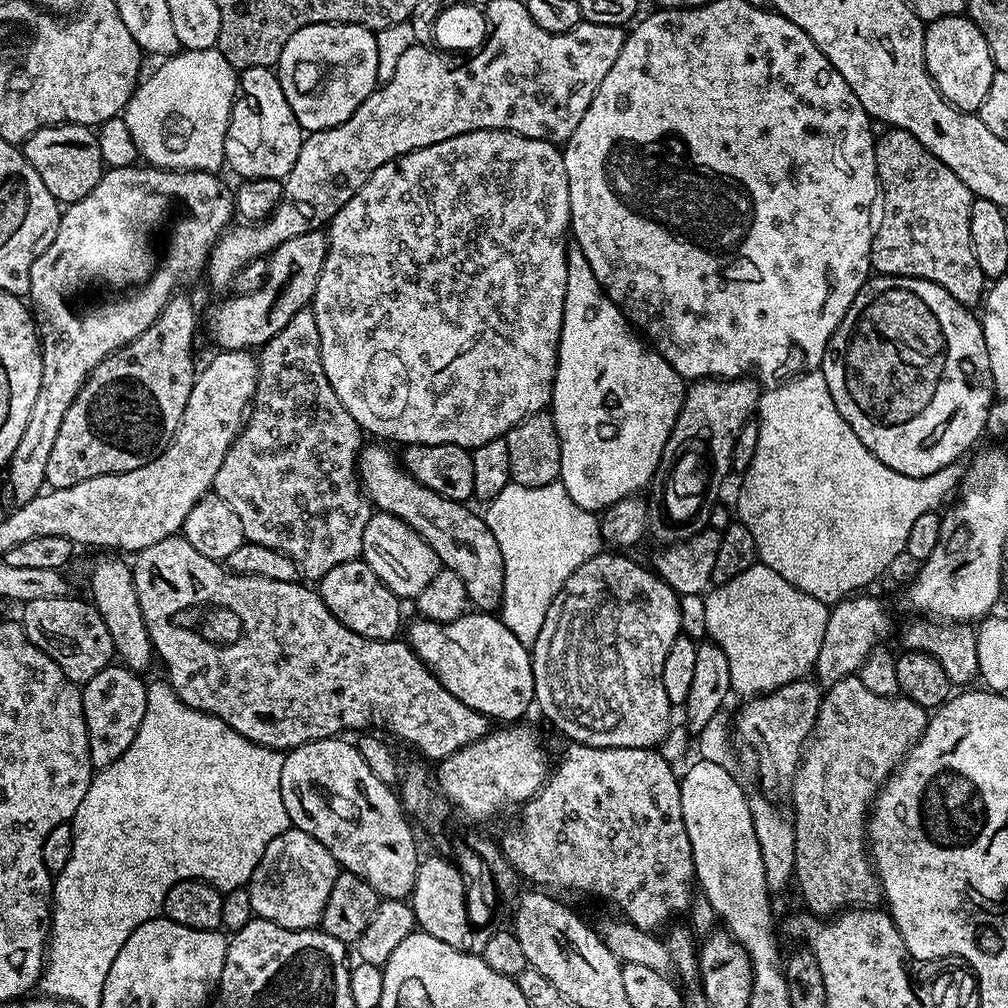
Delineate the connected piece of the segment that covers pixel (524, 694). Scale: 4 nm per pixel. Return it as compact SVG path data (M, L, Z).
M468 610L456 620L445 624L440 624L437 620L416 618L409 628L407 625L406 640L412 645L418 658L422 658L422 662L438 678L438 682L442 682L442 686L446 686L446 690L450 690L450 694L454 694L458 702L466 702L470 710L478 710L496 722L516 722L527 717L524 715L527 714L528 707L533 707L536 687L530 648L515 638L499 615Z

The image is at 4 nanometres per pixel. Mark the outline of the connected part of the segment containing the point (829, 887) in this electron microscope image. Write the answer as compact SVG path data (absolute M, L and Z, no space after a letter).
M859 675L847 676L827 685L820 701L816 725L802 749L800 765L792 777L792 808L796 811L796 867L794 884L800 887L803 907L807 911L828 918L849 908L876 906L881 903L880 882L870 859L866 839L866 817L876 793L884 781L896 771L896 765L920 741L930 716L922 707L908 700L903 694L879 696L862 686Z

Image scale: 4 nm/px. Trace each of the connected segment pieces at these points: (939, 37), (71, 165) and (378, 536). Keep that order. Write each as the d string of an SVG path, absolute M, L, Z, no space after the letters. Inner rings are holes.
M967 15L943 16L931 21L924 29L926 66L936 88L945 100L962 112L975 113L982 106L990 82L998 71L992 62L990 46L982 38L982 30Z
M51 124L25 140L22 151L30 166L38 170L38 178L46 182L46 190L61 204L67 206L86 198L98 186L106 171L98 135L86 124Z
M377 511L370 518L364 535L364 550L362 558L378 574L378 578L392 591L395 596L401 598L415 598L426 586L430 586L430 578L441 570L438 554L427 542L406 522L390 512Z

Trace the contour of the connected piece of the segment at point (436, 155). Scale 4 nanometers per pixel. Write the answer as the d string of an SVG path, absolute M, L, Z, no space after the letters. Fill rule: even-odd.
M483 128L483 129L482 129L482 130L478 130L478 131L477 131L477 132L467 132L467 133L466 133L466 134L458 134L458 135L457 135L457 136L455 136L455 137L454 137L454 138L446 138L446 139L445 139L445 140L443 140L443 141L442 141L442 142L438 142L438 143L437 143L437 144L431 144L431 145L430 145L430 146L426 146L426 147L425 147L425 148L416 148L416 149L414 149L414 151L413 151L413 152L407 152L407 154L405 154L405 156L400 156L400 157L398 157L398 159L397 159L397 160L391 160L391 161L390 161L390 162L386 162L386 163L385 163L385 164L383 164L383 165L382 165L382 166L378 166L378 170L374 170L374 171L373 171L373 172L372 172L372 173L371 173L371 174L370 174L370 178L369 178L369 179L368 179L368 180L367 180L367 182L365 182L365 183L364 183L364 185L362 185L362 186L361 186L361 188L360 188L360 189L358 189L358 190L357 190L357 191L356 191L356 193L355 193L355 194L354 194L354 198L350 198L350 202L346 202L346 203L345 203L345 204L344 204L344 205L343 205L343 206L342 206L342 210L338 210L338 214L337 214L337 215L336 215L336 216L333 216L333 217L332 217L332 222L331 222L331 224L329 224L329 225L327 225L327 228L326 228L326 235L327 235L327 238L328 238L328 253L327 253L327 254L326 254L326 258L325 258L325 259L324 259L324 265L323 265L323 266L322 266L322 274L318 274L318 286L317 286L317 287L316 287L316 293L315 293L315 294L313 294L313 296L312 296L312 303L311 303L311 305L310 305L310 307L311 307L311 309L312 309L312 313L313 313L313 314L314 314L314 318L315 318L315 319L316 319L316 321L317 321L317 322L318 322L318 338L319 338L319 339L320 339L320 357L321 357L321 358L322 358L322 370L323 370L323 371L324 371L324 373L325 373L325 374L326 374L326 378L327 378L327 379L328 379L328 381L329 381L329 382L330 382L330 386L331 386L331 387L332 387L332 389L333 389L333 390L334 390L334 394L338 394L338 398L339 398L339 399L340 399L340 401L341 401L341 402L342 402L342 406L346 406L346 410L347 410L347 411L348 411L348 413L349 413L349 414L350 414L350 415L352 415L352 417L353 417L353 418L354 418L354 422L358 422L358 423L359 423L359 424L361 424L361 425L362 425L362 428L363 428L363 431L364 431L364 432L365 432L365 433L368 433L368 432L373 432L373 434L374 434L374 435L376 435L376 436L373 436L373 437L376 437L376 438L379 438L379 439L380 439L380 440L381 440L381 441L384 441L384 442L392 442L392 441L388 441L388 440L404 440L404 441L403 441L403 442L415 442L415 443L417 443L417 444L453 444L453 445L454 445L454 446L462 446L462 447L463 447L463 448L466 448L466 449L469 449L469 450L471 450L471 449L473 449L473 448L477 448L477 447L478 447L478 446L482 446L482 445L483 445L483 444L485 444L485 443L486 443L486 442L490 442L490 441L491 441L491 440L498 440L498 439L501 439L501 438L503 438L503 437L505 437L505 436L507 436L507 435L508 435L508 432L509 432L509 431L510 431L510 430L511 430L511 429L512 429L512 427L514 427L514 426L515 426L515 425L516 425L516 424L521 424L521 423L522 423L522 421L523 421L523 420L525 420L525 419L526 419L526 417L528 417L528 416L529 416L529 414L530 414L530 407L529 407L529 408L528 408L528 384L527 384L527 382L526 382L526 381L524 381L524 352L544 352L544 384L545 384L545 385L548 385L548 386L550 386L550 385L552 385L552 383L553 383L553 382L554 382L554 374L555 374L555 373L556 373L556 360L557 360L557 359L558 359L558 358L559 358L559 357L560 357L560 355L559 355L559 354L558 354L558 346L559 346L559 345L560 345L560 335L561 335L561 334L562 334L562 314L563 314L563 313L564 313L564 303L565 303L565 302L566 302L566 274L567 274L567 273L568 273L568 250L569 250L569 247L570 247L570 225L571 225L571 223L572 223L572 219L571 219L571 218L570 218L570 186L569 186L569 185L568 185L568 179L567 179L567 178L566 178L566 166L565 166L565 165L564 165L564 153L563 153L563 151L561 151L561 149L560 149L560 148L559 148L559 147L557 147L557 145L556 145L556 144L555 144L555 143L553 143L553 141L550 141L550 140L539 140L539 139L538 139L538 138L530 138L530 137L529 137L529 136L523 136L523 135L522 135L522 134L518 134L518 133L517 133L517 132L502 132L502 131L500 131L500 129L498 129L498 128ZM379 404L380 404L380 408L381 408L381 410L382 410L382 411L384 411L384 420L372 420L372 419L374 419L374 418L375 418L375 416L376 416L376 407L378 407L378 406L379 406Z

